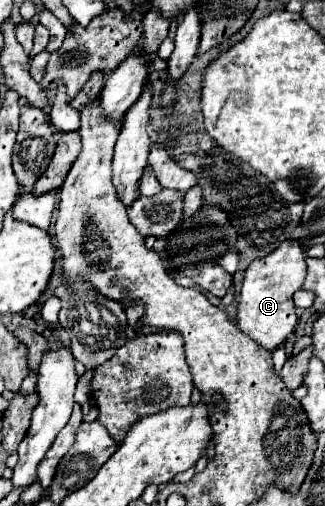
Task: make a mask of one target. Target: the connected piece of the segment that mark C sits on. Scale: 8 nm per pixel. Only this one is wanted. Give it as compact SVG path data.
M289 238L267 256L255 258L245 270L245 278L241 284L237 306L239 328L267 350L273 350L279 344L283 344L287 336L293 334L299 320L293 304L293 292L303 286L303 280L305 280L305 250L297 240Z

